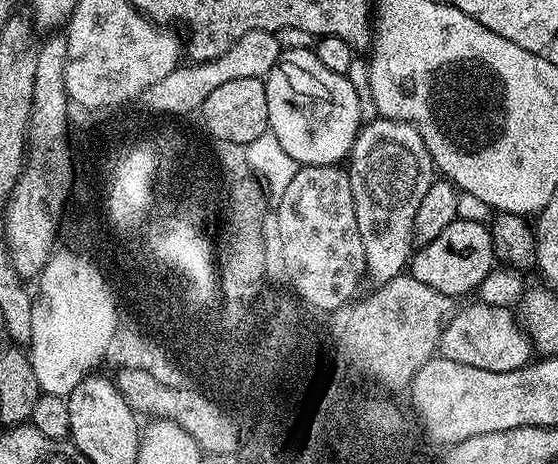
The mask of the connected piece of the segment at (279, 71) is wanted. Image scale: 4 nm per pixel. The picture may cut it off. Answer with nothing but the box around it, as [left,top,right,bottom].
[264,49,362,166]

